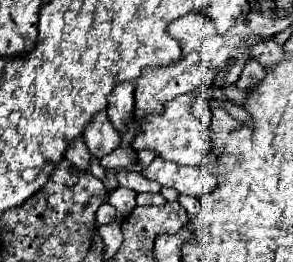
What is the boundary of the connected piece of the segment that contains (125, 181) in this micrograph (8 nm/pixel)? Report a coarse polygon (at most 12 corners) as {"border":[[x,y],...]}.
{"border":[[140,172],[118,174],[118,182],[134,192],[160,192],[160,184]]}

